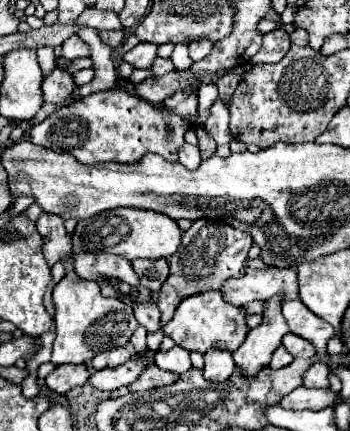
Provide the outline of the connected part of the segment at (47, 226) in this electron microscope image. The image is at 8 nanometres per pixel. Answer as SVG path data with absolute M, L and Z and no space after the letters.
M42 213L36 221L38 233L44 237L44 257L54 265L58 259L70 257L70 235L64 229L64 221L58 215Z

